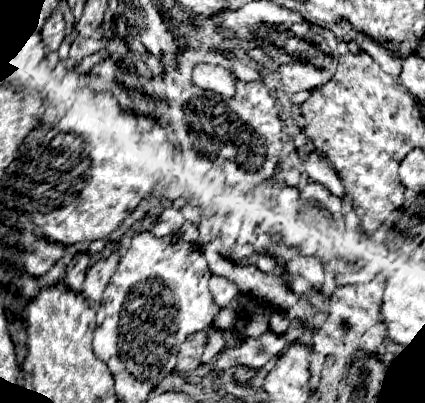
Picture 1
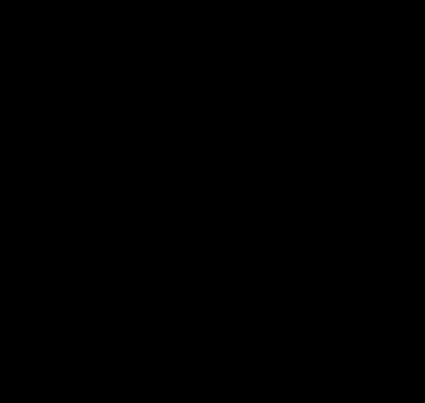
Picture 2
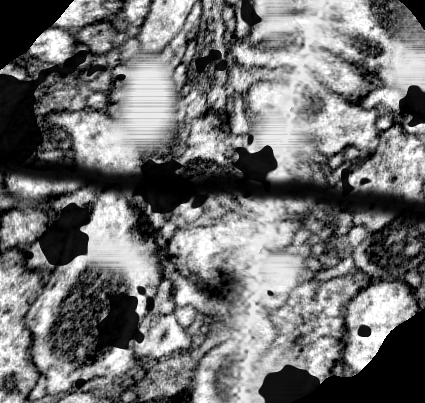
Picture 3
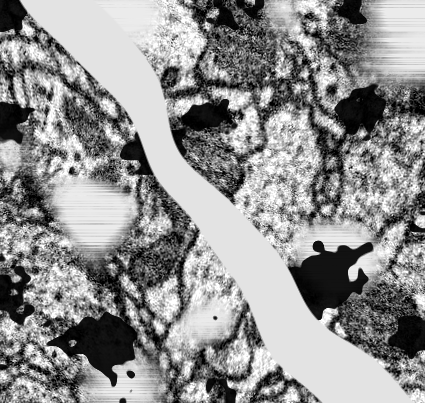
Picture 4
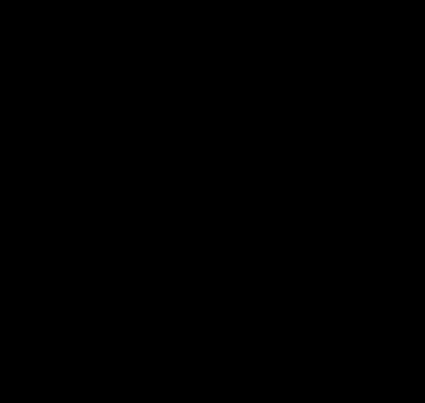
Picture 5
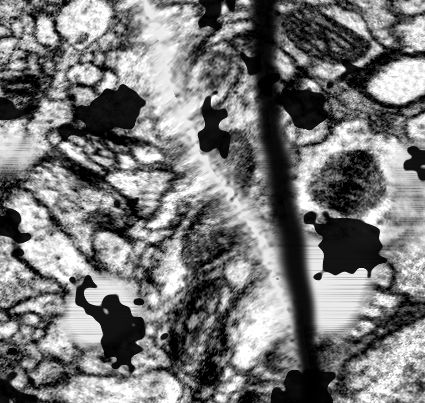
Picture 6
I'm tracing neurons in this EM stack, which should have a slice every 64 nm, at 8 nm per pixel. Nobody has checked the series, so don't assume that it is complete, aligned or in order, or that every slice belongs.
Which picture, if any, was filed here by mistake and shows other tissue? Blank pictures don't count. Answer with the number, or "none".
4

